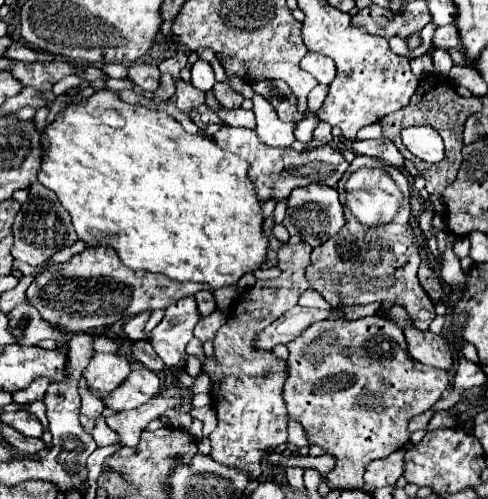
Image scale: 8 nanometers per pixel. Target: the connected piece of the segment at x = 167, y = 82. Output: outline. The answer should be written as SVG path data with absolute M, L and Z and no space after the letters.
M162 74L160 78L159 89L155 91L155 97L153 101L155 103L161 103L161 101L167 101L175 95L176 85L174 79L169 74Z

